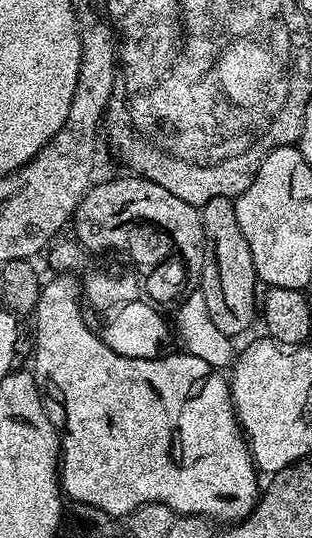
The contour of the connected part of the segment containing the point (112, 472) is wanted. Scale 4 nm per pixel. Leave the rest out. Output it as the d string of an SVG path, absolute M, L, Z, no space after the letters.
M54 274L54 277L52 277L51 280L47 279L45 283L43 283L42 289L40 290L40 298L36 302L36 306L32 313L32 319L34 319L34 365L32 365L32 371L34 374L34 381L37 382L38 389L42 391L42 401L46 407L48 418L54 423L54 427L57 428L60 433L60 479L62 482L63 493L65 493L69 499L71 496L71 501L79 504L87 504L88 506L96 506L115 518L125 518L130 515L132 510L136 510L148 502L160 502L180 516L208 516L215 522L221 522L221 520L230 520L226 522L241 522L242 519L254 509L254 505L258 503L258 497L260 495L260 484L258 488L258 479L260 479L260 473L258 469L254 467L254 460L250 456L250 446L247 444L245 436L242 435L242 427L238 424L238 415L234 412L234 403L230 397L230 386L227 377L223 375L219 369L208 366L208 362L204 362L204 358L196 358L189 354L181 354L182 356L168 356L168 354L161 354L152 358L132 358L124 357L124 355L116 353L114 350L108 348L94 328L92 330L86 325L86 320L82 317L83 305L80 303L83 296L84 293L77 275L74 277L74 274Z

